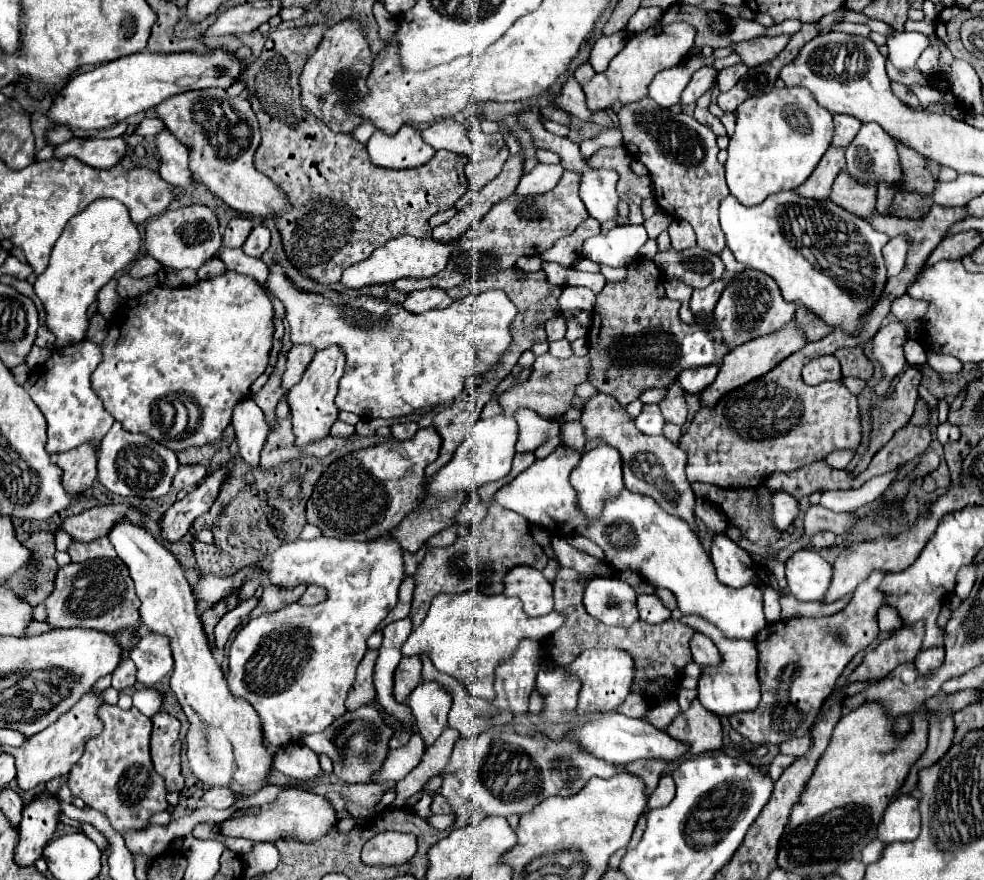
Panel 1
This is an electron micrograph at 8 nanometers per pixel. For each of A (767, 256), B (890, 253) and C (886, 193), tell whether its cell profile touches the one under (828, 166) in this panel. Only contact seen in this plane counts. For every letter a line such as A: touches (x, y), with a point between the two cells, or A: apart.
A: touches (809, 198)
B: apart
C: apart

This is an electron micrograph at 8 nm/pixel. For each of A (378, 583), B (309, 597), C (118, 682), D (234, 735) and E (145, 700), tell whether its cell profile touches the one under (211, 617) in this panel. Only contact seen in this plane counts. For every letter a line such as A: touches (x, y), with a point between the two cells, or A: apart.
A: touches (221, 600)
B: apart
C: apart
D: touches (205, 633)
E: apart

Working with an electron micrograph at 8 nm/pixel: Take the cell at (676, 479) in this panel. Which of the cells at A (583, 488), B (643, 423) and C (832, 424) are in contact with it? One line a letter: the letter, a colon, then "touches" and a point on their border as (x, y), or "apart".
A: touches (621, 460)
B: touches (643, 432)
C: touches (685, 464)

